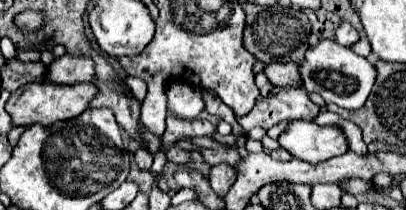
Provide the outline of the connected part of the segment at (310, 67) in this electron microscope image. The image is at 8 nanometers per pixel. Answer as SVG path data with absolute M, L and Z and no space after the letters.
M320 40L316 46L308 48L304 54L304 60L298 64L300 78L304 82L304 88L308 92L320 94L326 102L334 102L340 108L356 110L364 106L374 82L376 82L376 70L374 66L358 56L354 50L340 46L334 40Z

